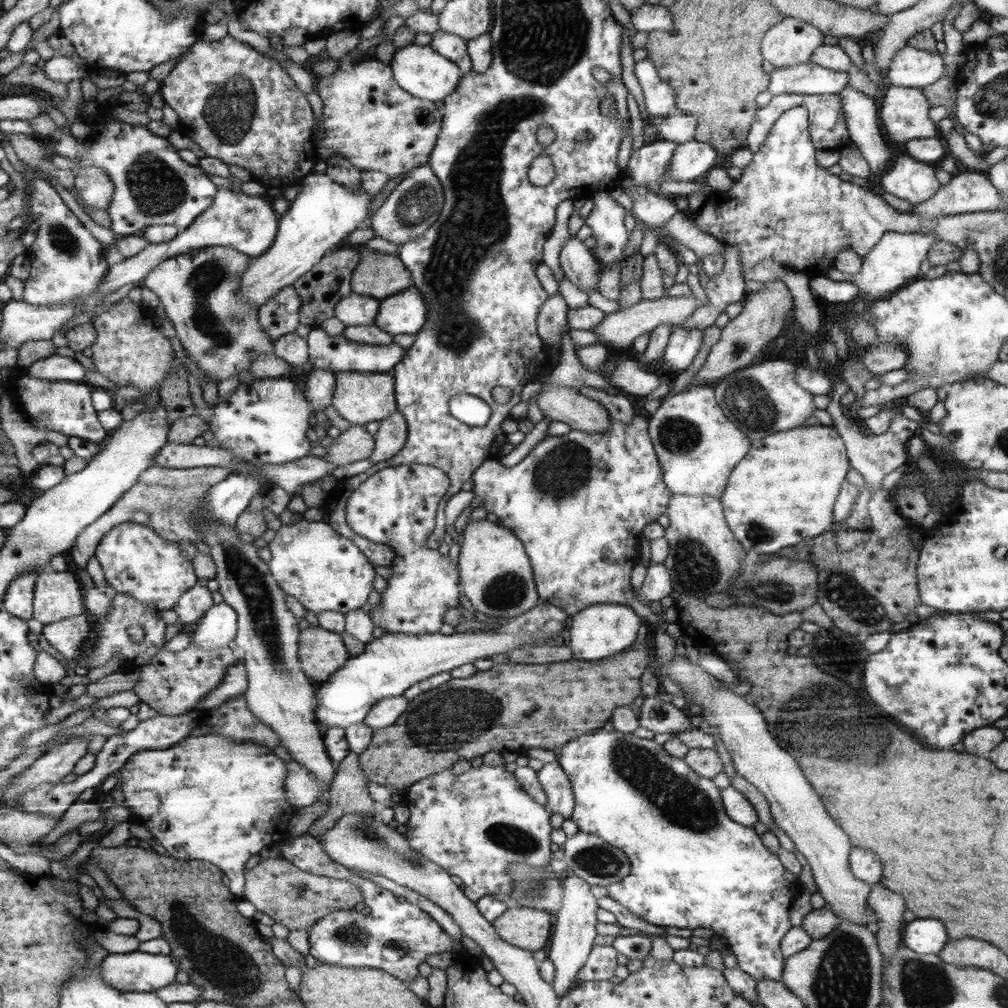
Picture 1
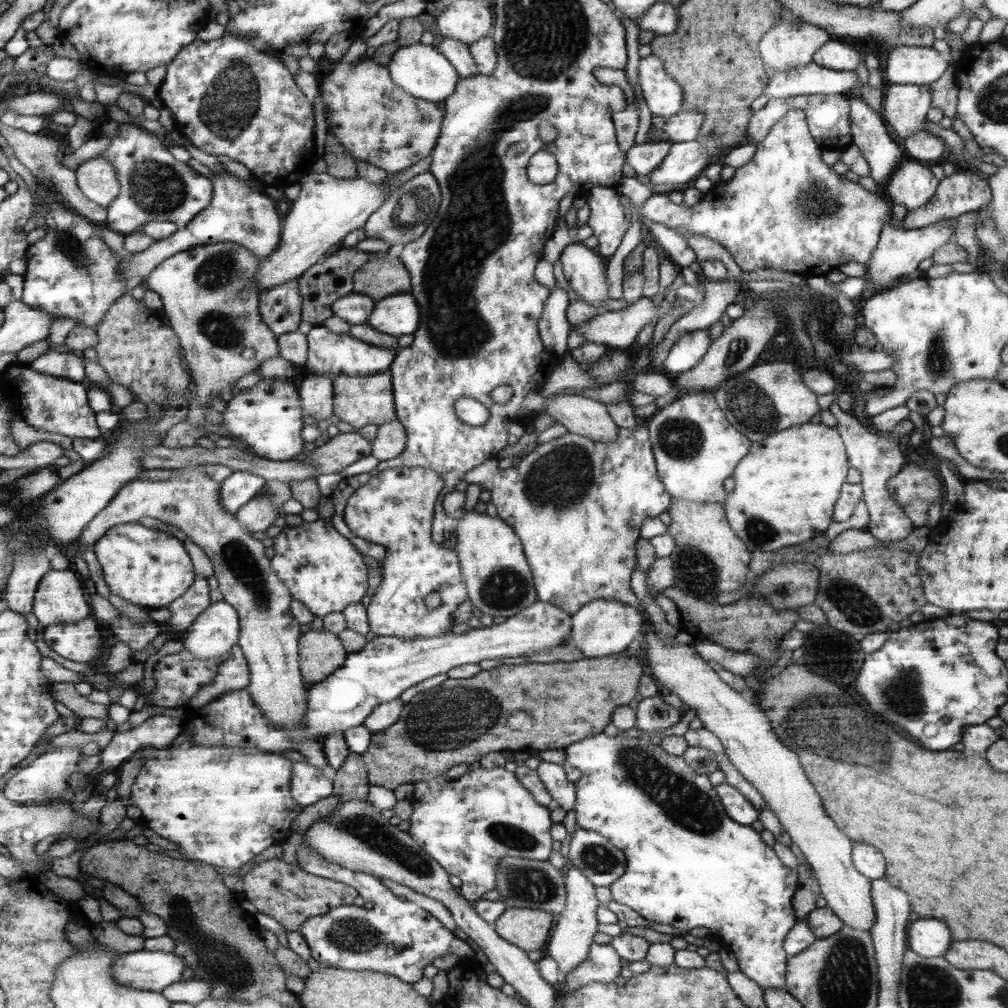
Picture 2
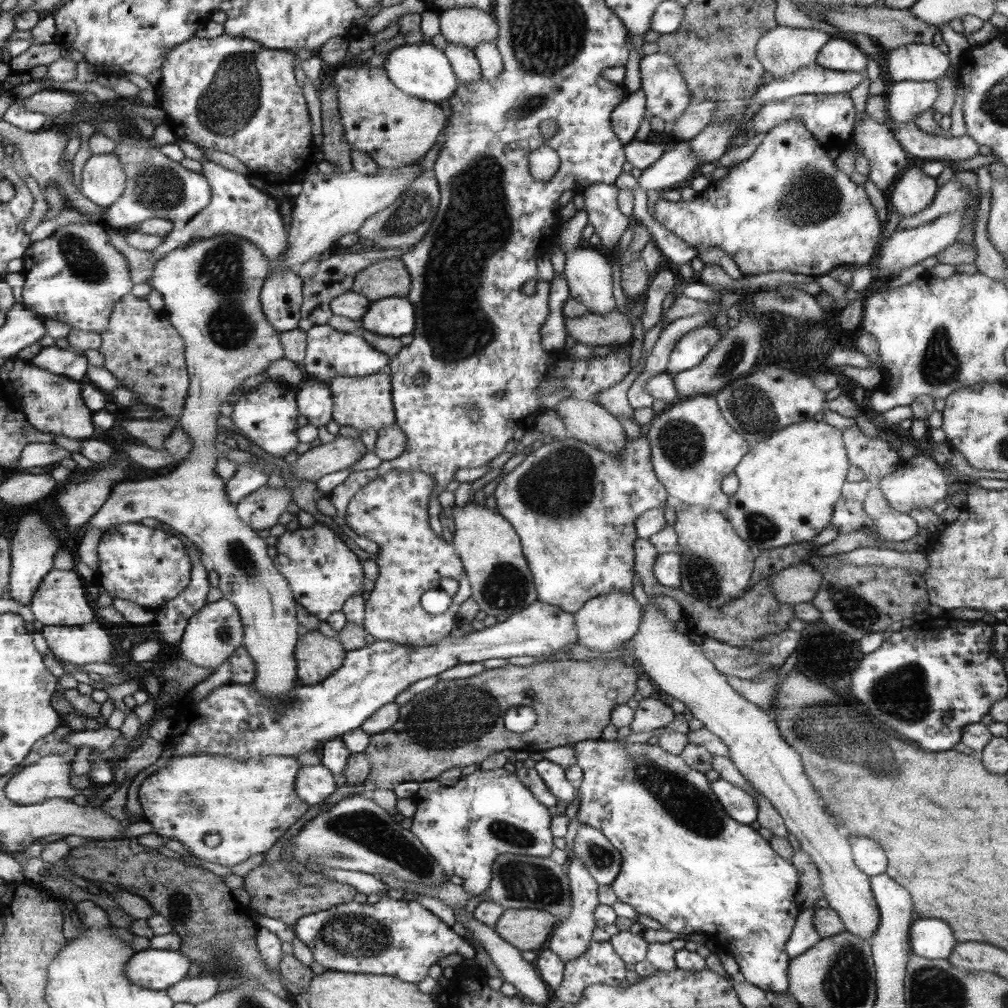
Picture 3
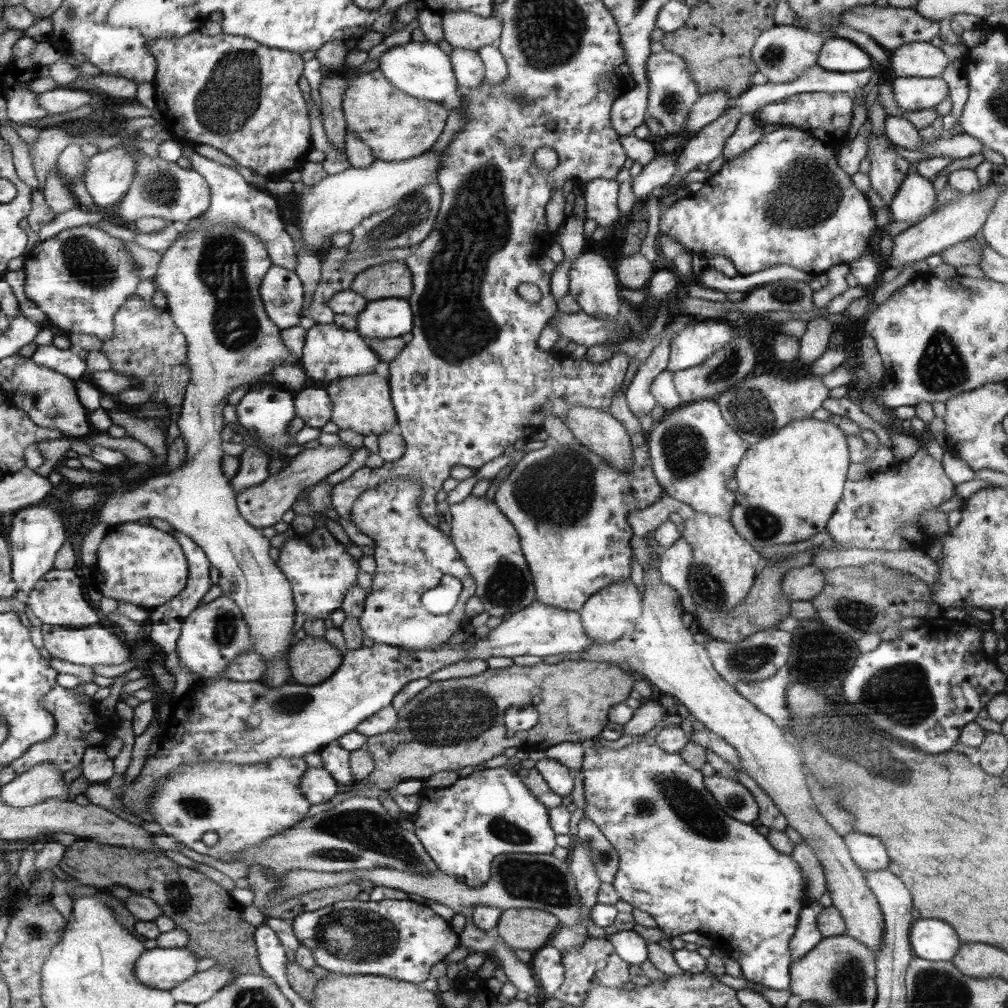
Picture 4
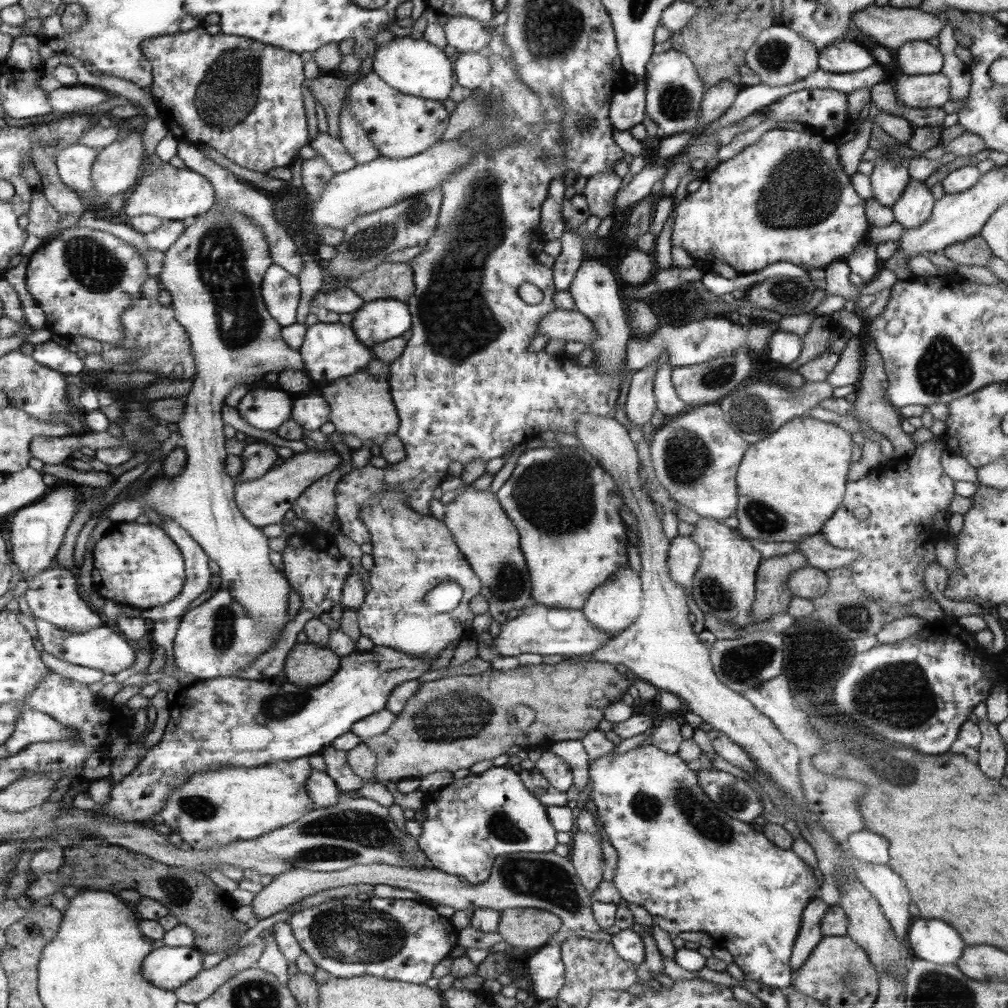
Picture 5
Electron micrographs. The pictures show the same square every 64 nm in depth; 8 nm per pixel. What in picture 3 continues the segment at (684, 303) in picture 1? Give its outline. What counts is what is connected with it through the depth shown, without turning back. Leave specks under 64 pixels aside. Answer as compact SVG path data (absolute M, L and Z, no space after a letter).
M640 298L634 306L630 308L630 313L620 313L620 311L609 312L608 314L597 315L586 313L578 318L565 318L565 327L569 336L577 342L592 346L606 346L606 344L619 344L626 346L632 343L632 317L641 318L646 311L644 298Z

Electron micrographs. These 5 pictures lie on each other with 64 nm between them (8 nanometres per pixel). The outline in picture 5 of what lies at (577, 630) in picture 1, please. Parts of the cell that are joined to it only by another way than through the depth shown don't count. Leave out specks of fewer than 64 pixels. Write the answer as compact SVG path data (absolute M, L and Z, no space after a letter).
M628 565L623 570L616 571L606 584L600 585L598 589L592 592L591 597L581 610L592 625L613 637L619 632L627 631L641 616L640 598L642 598L642 590L641 576Z

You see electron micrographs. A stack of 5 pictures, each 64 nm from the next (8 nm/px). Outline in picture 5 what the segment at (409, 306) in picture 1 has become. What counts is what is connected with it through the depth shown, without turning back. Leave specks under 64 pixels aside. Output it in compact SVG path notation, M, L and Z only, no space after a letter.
M394 299L367 301L354 313L351 328L369 348L402 334L411 328L413 316L406 302Z

